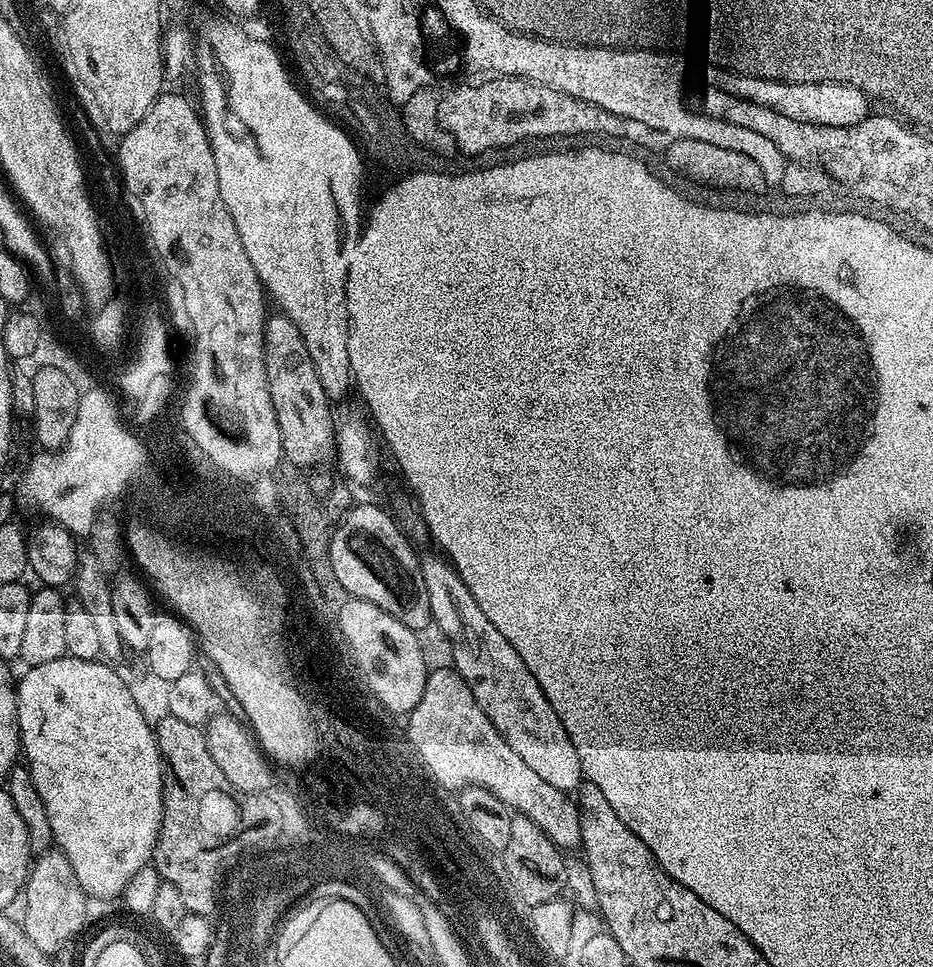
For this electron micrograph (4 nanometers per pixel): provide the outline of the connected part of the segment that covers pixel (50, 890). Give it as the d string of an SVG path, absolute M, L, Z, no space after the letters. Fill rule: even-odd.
M49 850L35 857L28 874L28 883L22 892L22 904L24 900L24 922L27 925L24 929L25 935L29 937L35 946L41 948L53 948L58 943L60 934L70 930L71 920L75 919L78 910L85 907L86 893L81 890L78 878L66 858L66 854L59 850Z

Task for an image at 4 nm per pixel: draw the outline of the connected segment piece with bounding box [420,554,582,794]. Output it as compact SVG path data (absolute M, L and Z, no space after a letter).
M443 555L420 556L422 582L426 582L426 594L430 594L430 610L432 623L440 627L442 634L449 639L453 651L452 667L456 673L470 686L470 694L482 706L486 718L502 734L506 746L535 770L550 786L558 786L558 790L572 794L582 783L582 773L578 762L578 750L574 750L574 742L570 742L570 734L566 734L566 726L554 714L554 706L542 694L542 686L538 686L538 678L526 670L526 662L518 658L518 650L498 634L494 622L482 614L478 602L474 602L474 594L466 590L462 578Z

